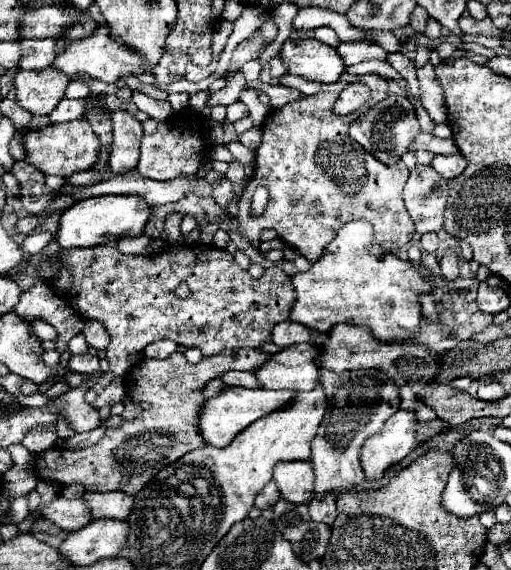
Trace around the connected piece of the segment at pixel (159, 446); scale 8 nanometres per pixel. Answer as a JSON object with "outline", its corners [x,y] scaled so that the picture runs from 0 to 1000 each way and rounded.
{"outline":[[[462,612],[462,616],[431,616],[431,623],[395,626],[391,637],[376,640],[368,630],[344,616],[325,630],[294,630],[282,626],[266,637],[247,658],[247,686],[258,700],[286,700],[297,714],[278,721],[270,735],[243,739],[235,749],[211,749],[204,767],[168,788],[117,788],[117,802],[110,802],[106,788],[67,795],[59,809],[59,826],[78,840],[102,840],[121,851],[160,847],[168,861],[247,861],[274,865],[286,847],[325,819],[329,812],[352,805],[360,795],[387,788],[399,781],[387,763],[387,721],[399,707],[391,682],[419,661],[442,651],[493,651],[509,644],[524,630],[521,619],[505,612]]]}

